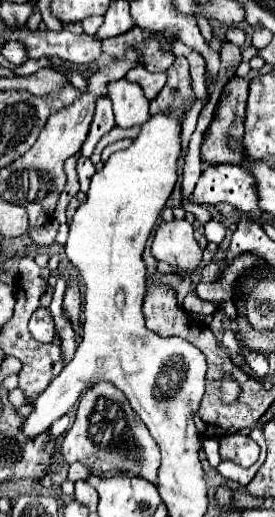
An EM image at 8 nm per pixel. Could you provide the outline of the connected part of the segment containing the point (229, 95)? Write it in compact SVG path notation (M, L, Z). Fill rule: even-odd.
M249 71L247 77L233 77L225 89L223 89L223 97L221 97L221 107L213 119L213 125L209 129L209 137L207 141L201 145L201 159L203 161L211 161L211 163L233 163L239 165L241 163L241 155L243 155L243 135L241 135L241 123L245 121L245 105L247 105L247 95L249 95L249 83L253 77L257 77L259 71Z

